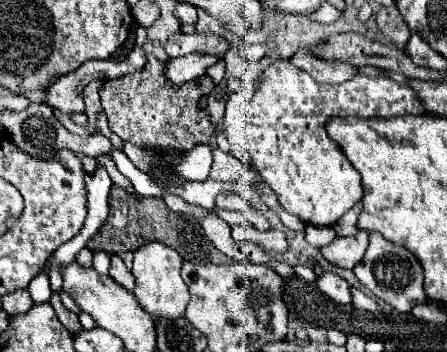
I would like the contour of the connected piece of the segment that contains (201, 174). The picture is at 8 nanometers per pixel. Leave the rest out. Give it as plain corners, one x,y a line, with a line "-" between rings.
201,144
201,146
195,146
191,152
185,152
183,162
179,166
175,166
175,170
179,170
179,174
183,174
183,178
187,174
187,180
207,180
211,164
213,164
211,146

